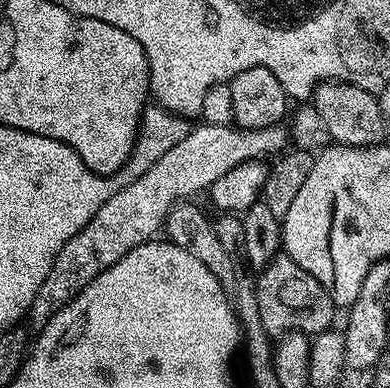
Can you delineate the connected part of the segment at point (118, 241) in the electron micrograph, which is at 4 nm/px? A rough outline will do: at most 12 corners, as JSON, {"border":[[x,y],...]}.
{"border":[[205,122],[119,188],[62,246],[32,303],[47,324],[153,239],[169,212],[247,160],[279,157],[283,123]]}

